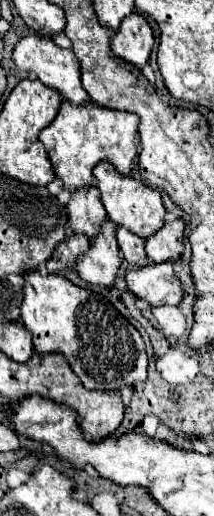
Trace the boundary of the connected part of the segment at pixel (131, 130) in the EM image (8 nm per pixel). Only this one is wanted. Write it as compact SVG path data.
M63 100L59 114L47 128L41 130L39 140L43 142L49 160L53 162L57 178L65 182L65 190L77 190L91 186L91 170L101 160L109 160L121 174L129 174L131 162L137 156L137 126L139 116L133 112L103 108L95 102L75 106L69 100Z

